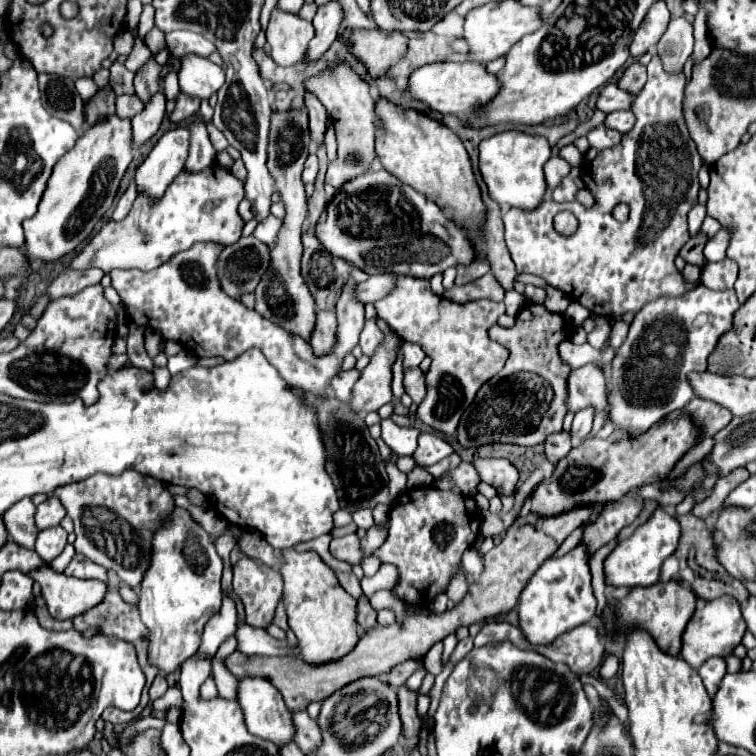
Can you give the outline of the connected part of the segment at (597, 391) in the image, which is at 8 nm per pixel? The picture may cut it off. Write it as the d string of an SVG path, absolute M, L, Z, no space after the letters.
M585 364L569 374L567 380L567 408L579 412L585 404L593 404L597 410L607 406L605 400L605 372L599 364Z

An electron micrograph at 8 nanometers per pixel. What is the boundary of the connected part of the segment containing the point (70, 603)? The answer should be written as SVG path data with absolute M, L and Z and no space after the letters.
M49 566L33 570L29 576L41 584L41 594L49 606L49 614L57 620L71 620L87 612L89 608L101 604L107 592L101 580L57 574Z

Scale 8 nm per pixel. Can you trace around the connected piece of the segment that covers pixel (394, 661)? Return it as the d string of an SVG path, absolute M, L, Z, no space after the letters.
M573 508L573 512L563 512L561 516L549 516L549 518L537 518L533 514L519 516L507 530L505 538L483 556L483 574L469 586L469 598L463 598L455 608L445 610L443 614L435 614L431 610L417 610L413 616L409 616L401 624L393 626L377 626L363 634L363 638L357 642L355 650L345 656L337 664L323 664L323 666L311 666L305 664L297 656L297 660L281 660L281 658L267 658L267 656L247 656L235 650L231 656L227 656L225 668L237 678L243 680L247 676L257 676L269 680L283 696L287 708L291 712L307 710L311 702L323 702L333 692L343 688L349 682L355 682L365 676L379 676L387 674L393 666L405 662L405 660L423 660L425 654L431 650L433 644L441 642L445 636L455 634L461 626L471 626L481 620L491 620L499 614L507 614L517 606L517 596L521 594L521 588L529 582L529 576L545 562L549 556L553 556L563 540L579 528L591 514L591 508Z

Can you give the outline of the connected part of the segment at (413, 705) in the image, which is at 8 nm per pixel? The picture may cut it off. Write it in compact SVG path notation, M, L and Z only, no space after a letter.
M407 686L397 688L399 716L401 716L401 722L403 722L403 734L405 734L407 748L417 746L417 742L419 742L417 732L419 732L421 720L419 720L419 714L417 714L417 696L419 696L419 692L409 690Z

